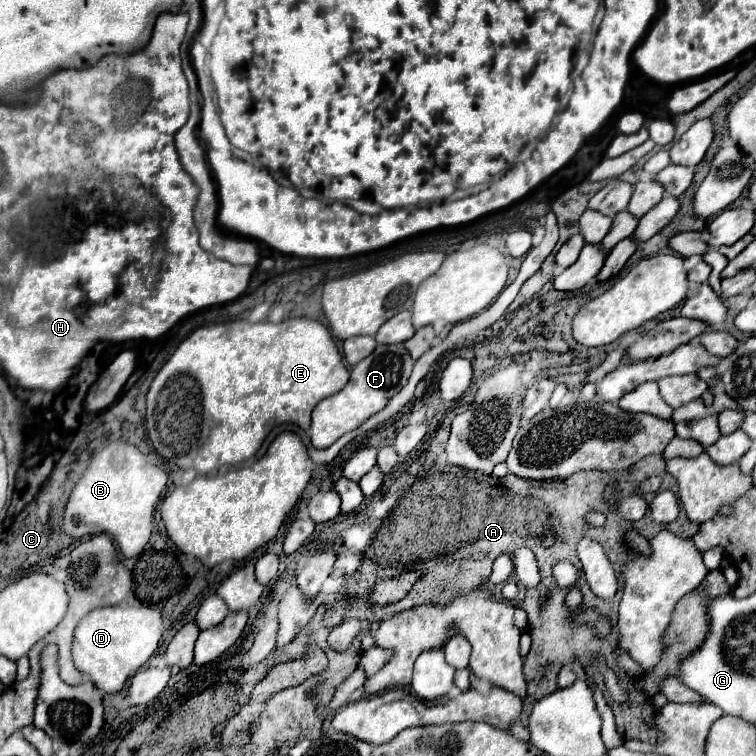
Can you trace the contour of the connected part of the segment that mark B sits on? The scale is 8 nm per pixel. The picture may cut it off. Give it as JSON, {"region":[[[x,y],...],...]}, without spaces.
{"region":[[[114,441],[94,455],[86,473],[76,483],[64,511],[64,531],[74,539],[96,533],[110,533],[124,557],[138,555],[150,535],[154,507],[168,483],[162,467],[150,463],[142,451],[124,441]]]}

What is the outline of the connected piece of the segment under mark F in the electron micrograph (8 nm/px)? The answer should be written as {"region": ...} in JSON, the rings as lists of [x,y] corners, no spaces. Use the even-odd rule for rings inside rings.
{"region":[[[402,343],[378,345],[366,359],[354,365],[354,369],[350,371],[350,381],[340,393],[326,397],[314,407],[312,425],[310,425],[312,445],[316,449],[326,449],[334,441],[338,441],[344,433],[354,431],[368,417],[382,411],[388,405],[388,401],[394,395],[398,395],[398,391],[408,383],[412,365],[414,365],[414,359],[408,355],[408,349]]]}

